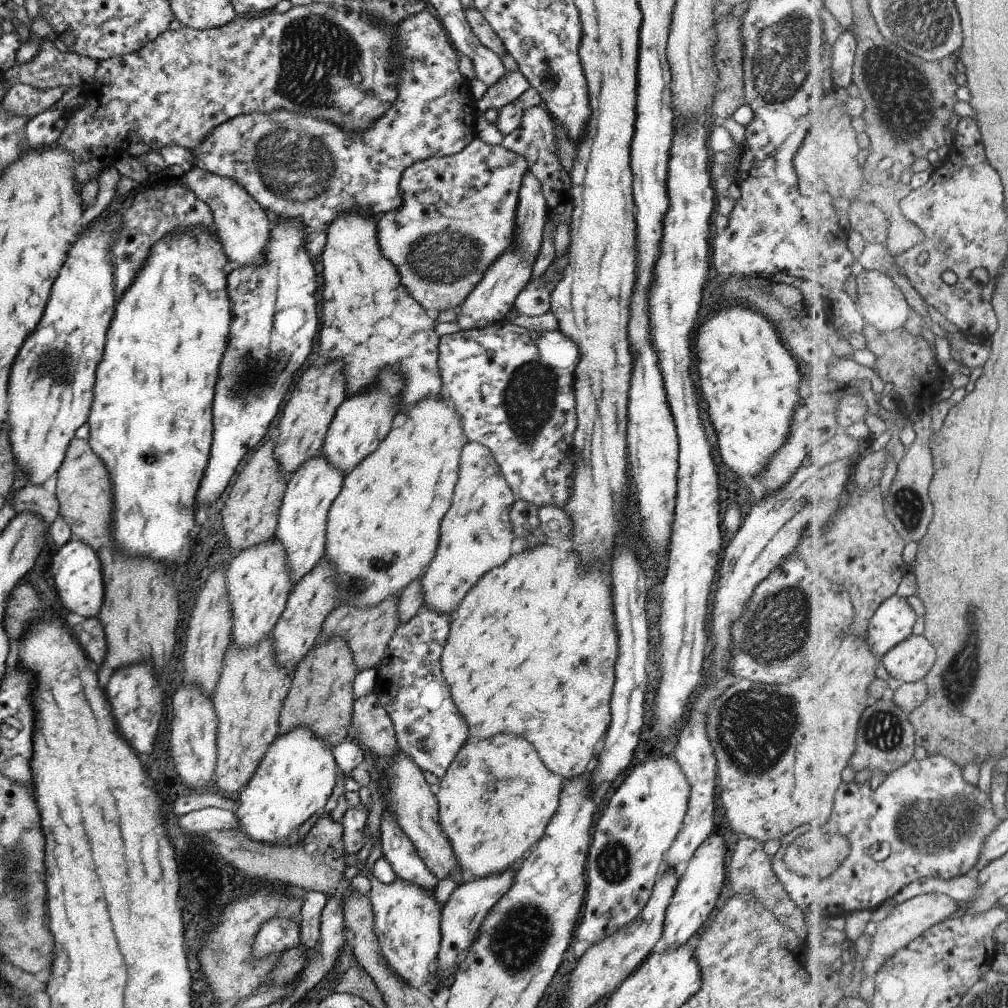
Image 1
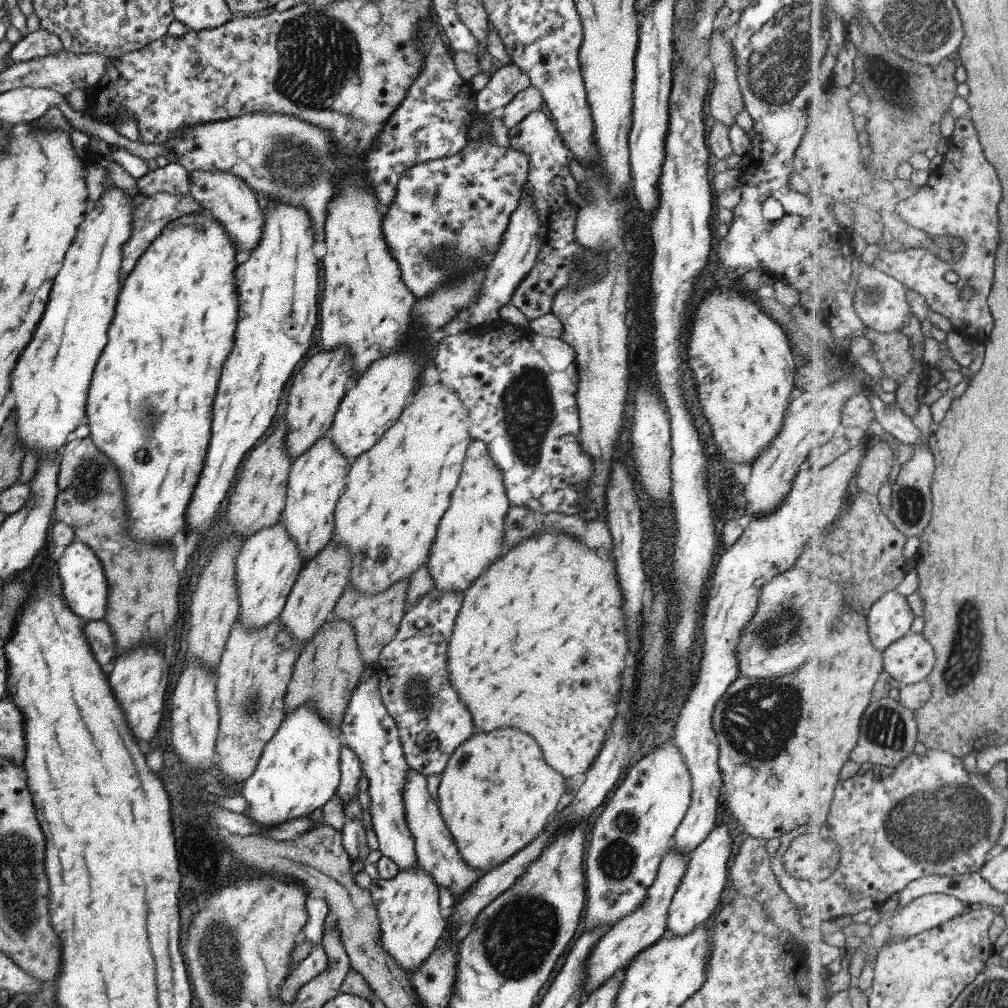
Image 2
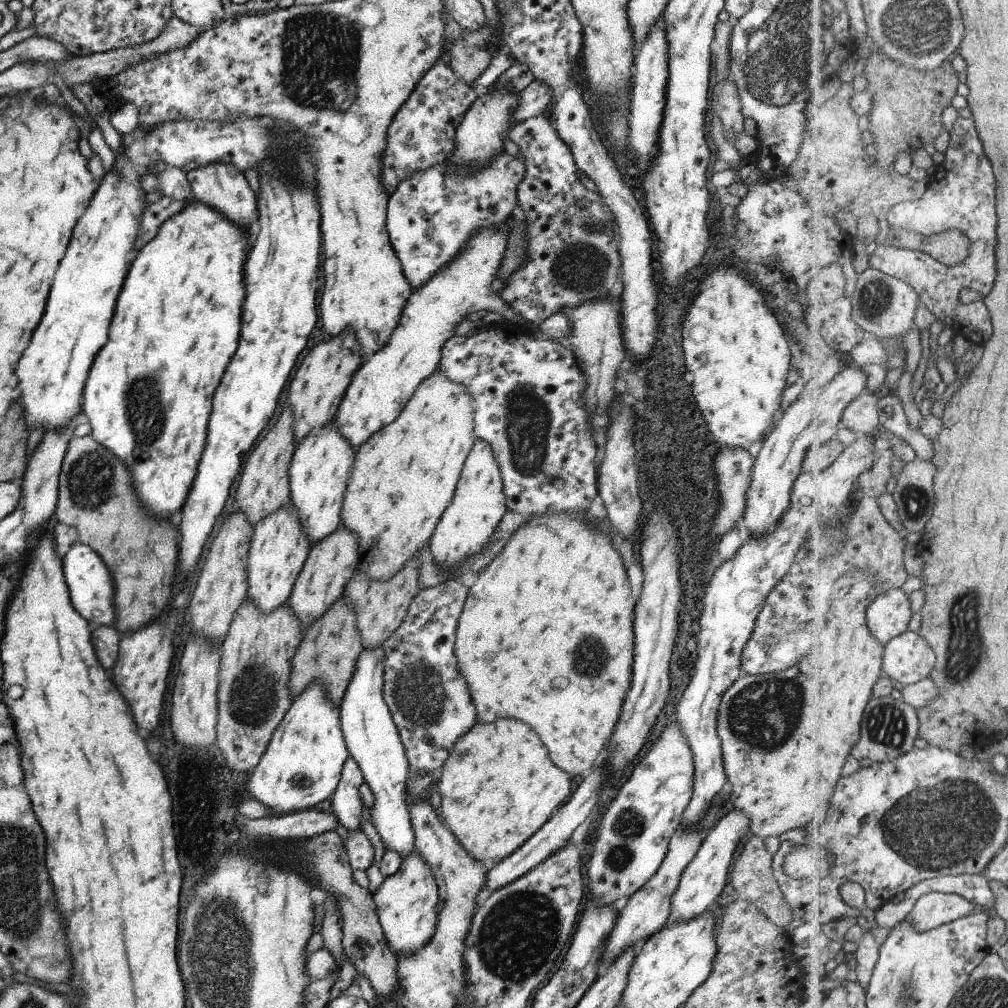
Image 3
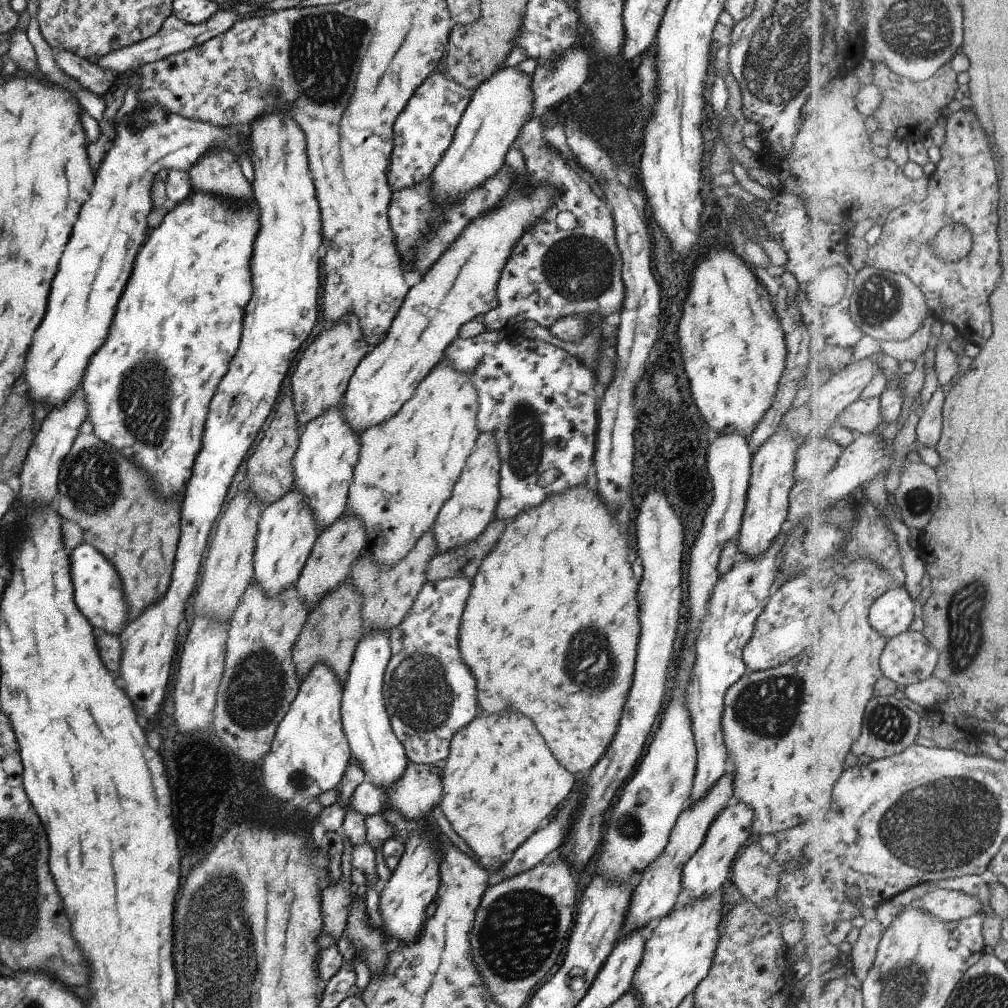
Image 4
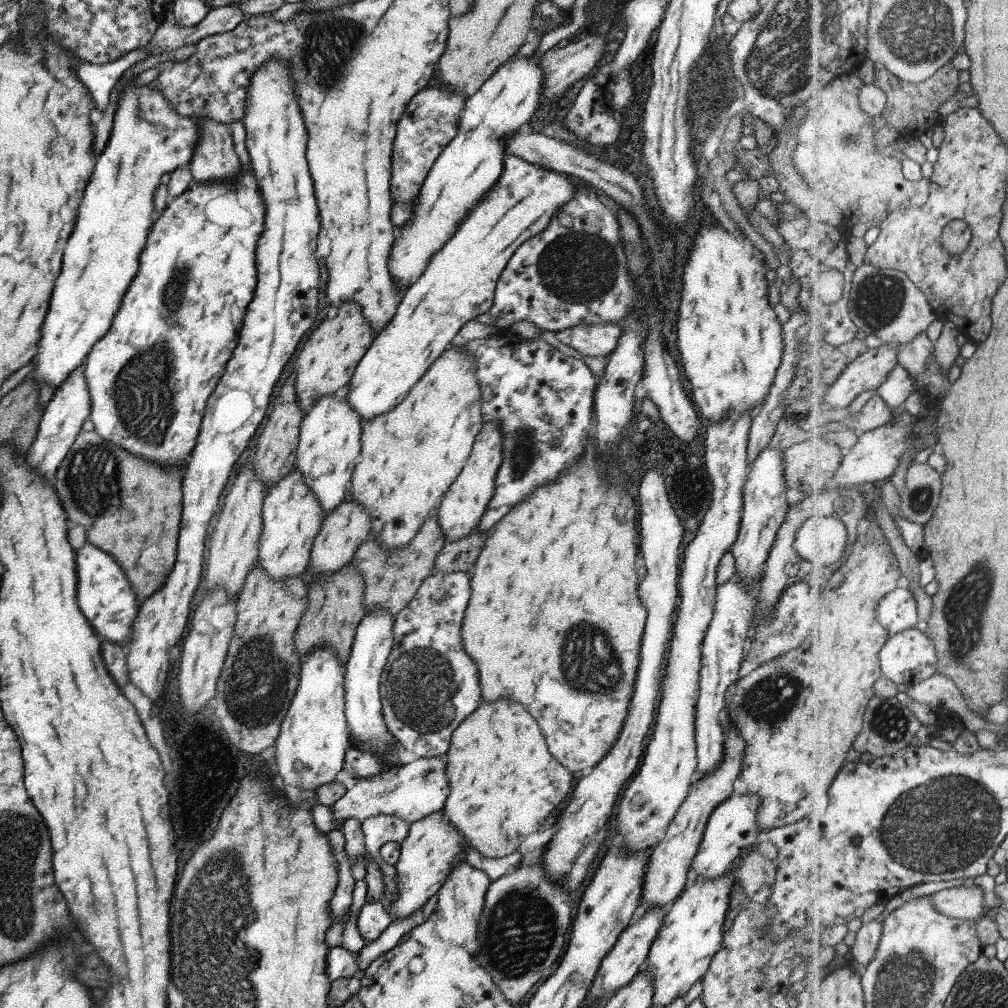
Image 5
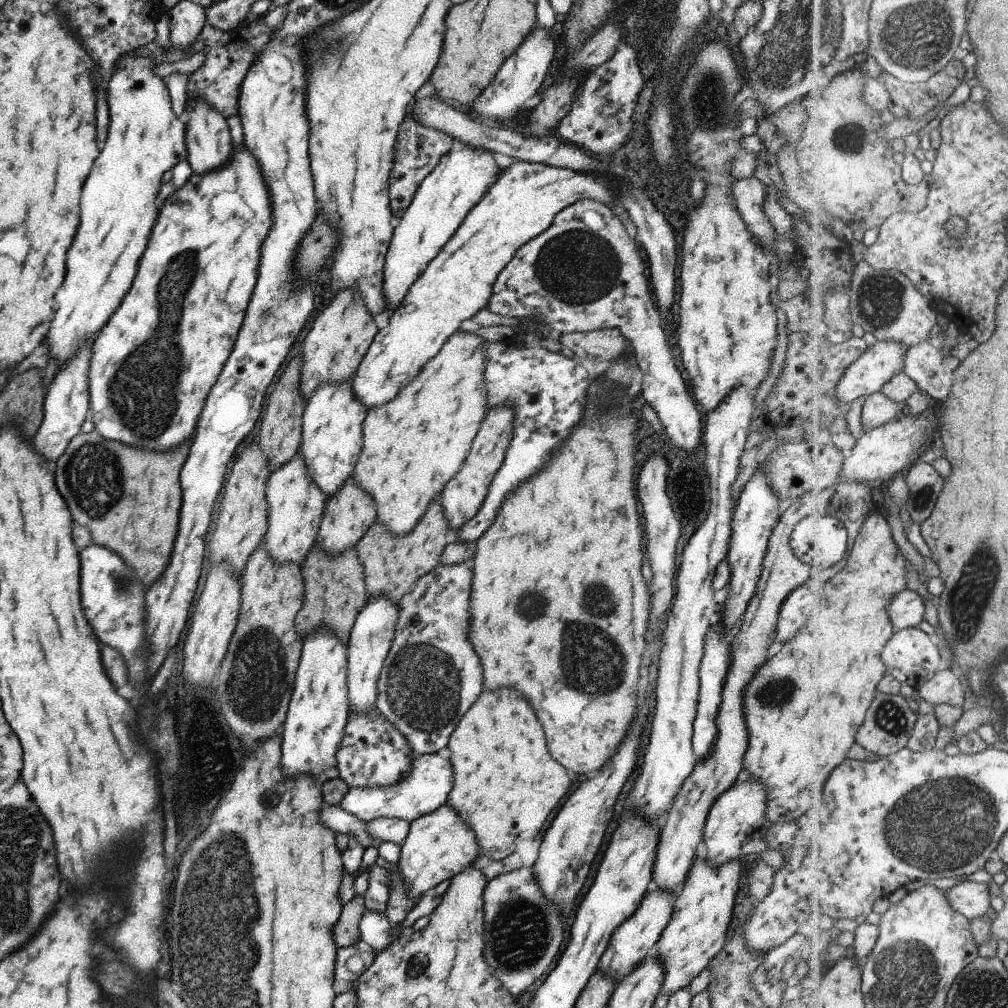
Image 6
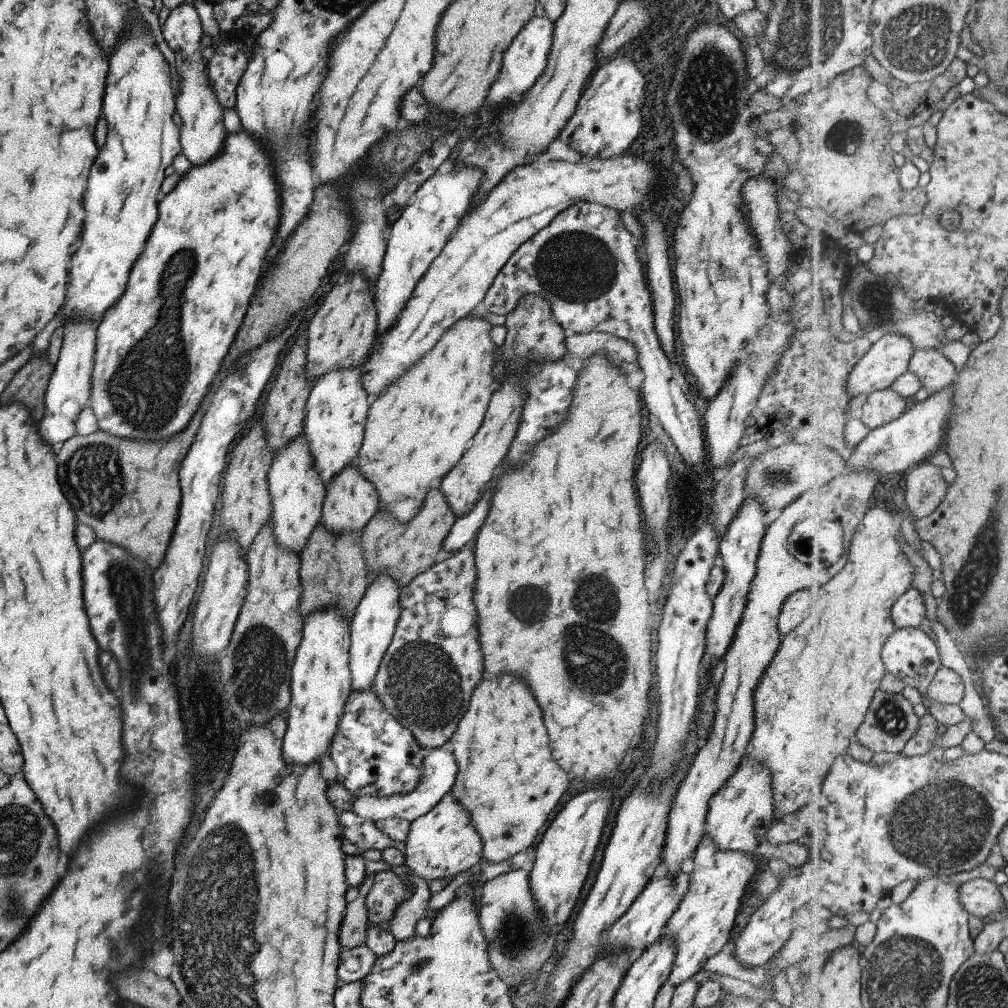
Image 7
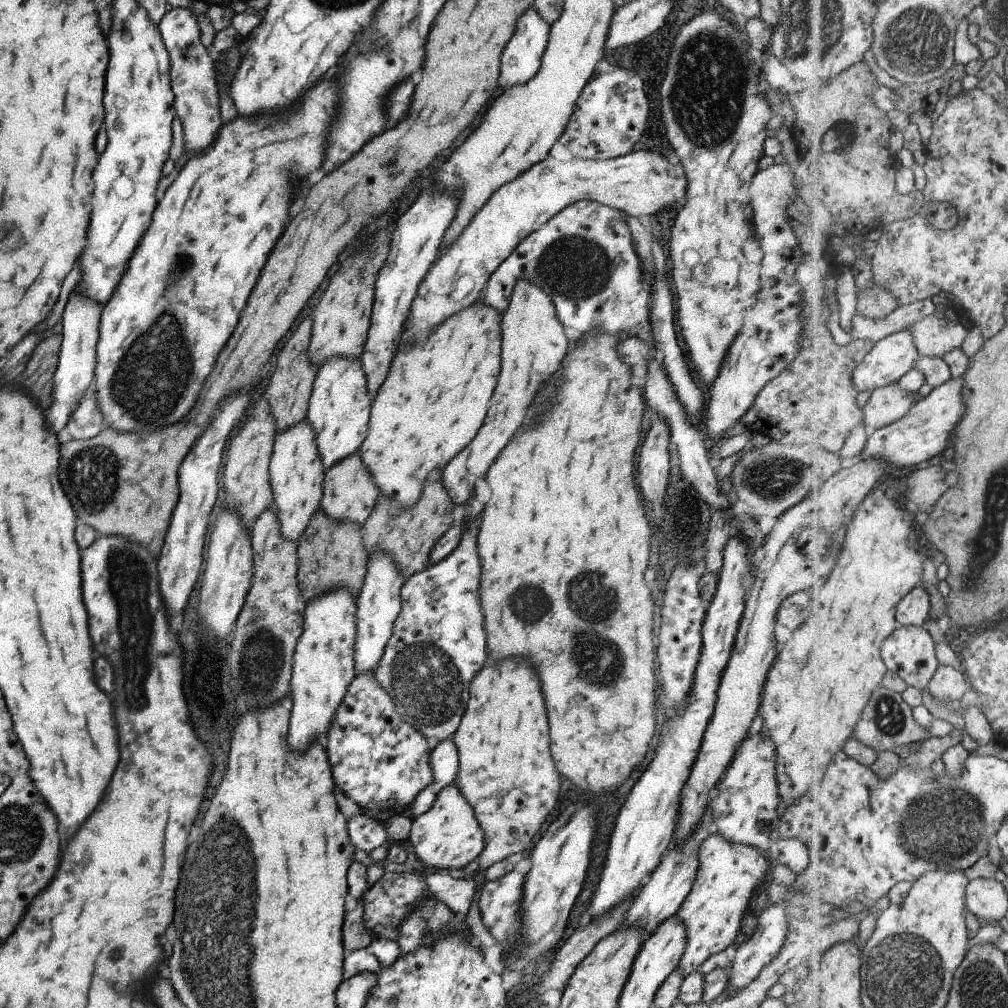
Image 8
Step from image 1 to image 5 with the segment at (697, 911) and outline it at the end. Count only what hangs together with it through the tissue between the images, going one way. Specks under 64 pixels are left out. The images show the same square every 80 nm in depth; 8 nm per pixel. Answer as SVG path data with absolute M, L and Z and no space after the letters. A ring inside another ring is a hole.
M732 792L723 799L710 813L702 832L699 848L691 861L687 879L692 882L695 877L717 878L733 868L733 860L743 854L746 845L756 846L757 834L761 831L756 821L759 806L757 797L747 793Z

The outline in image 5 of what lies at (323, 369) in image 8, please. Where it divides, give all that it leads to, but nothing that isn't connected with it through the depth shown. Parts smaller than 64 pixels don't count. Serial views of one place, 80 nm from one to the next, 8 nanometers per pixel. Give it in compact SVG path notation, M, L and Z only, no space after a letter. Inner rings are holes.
M334 393L320 396L318 401L315 401L314 405L311 405L302 415L294 466L302 474L309 490L315 495L315 498L318 498L323 516L333 510L348 495L350 476L359 459L362 422L362 418L349 406L346 398L337 398Z

